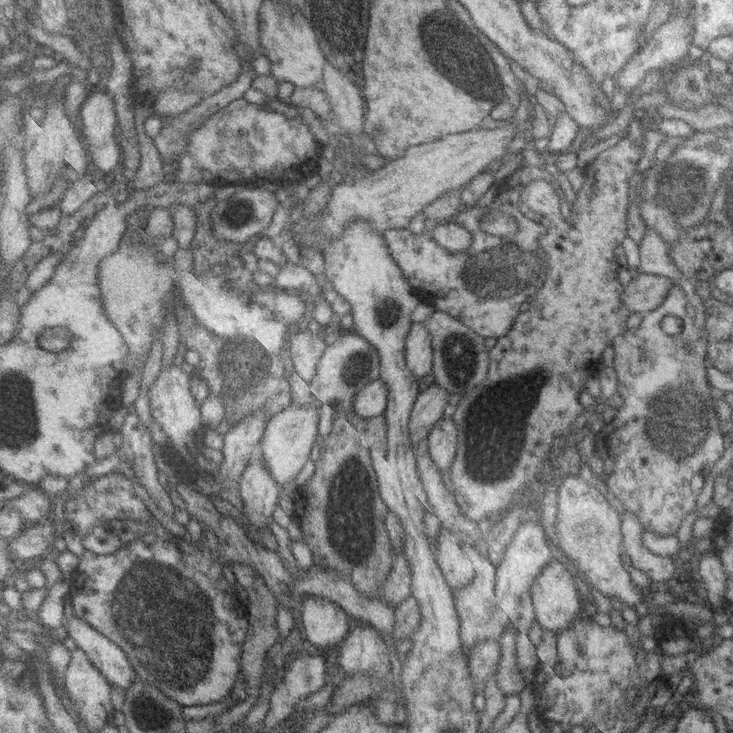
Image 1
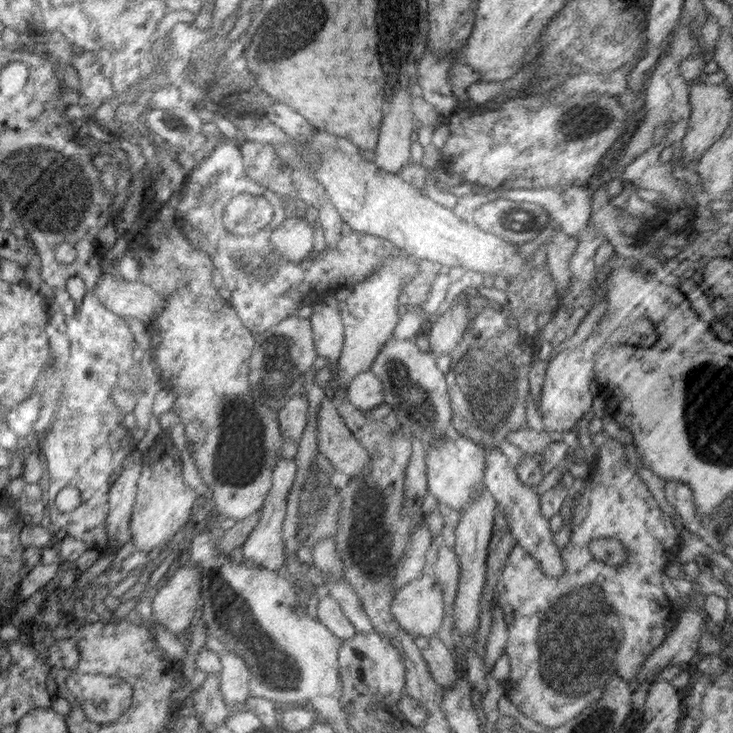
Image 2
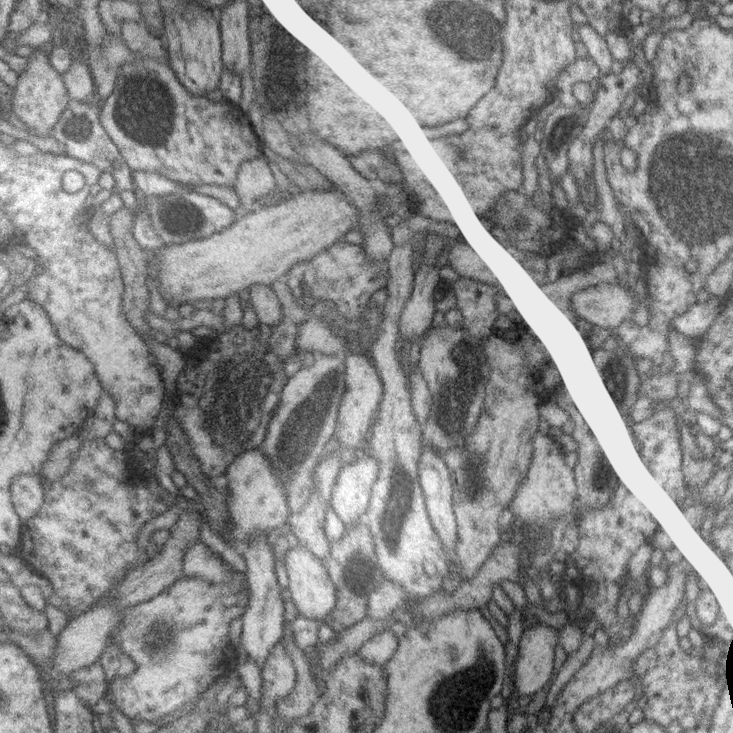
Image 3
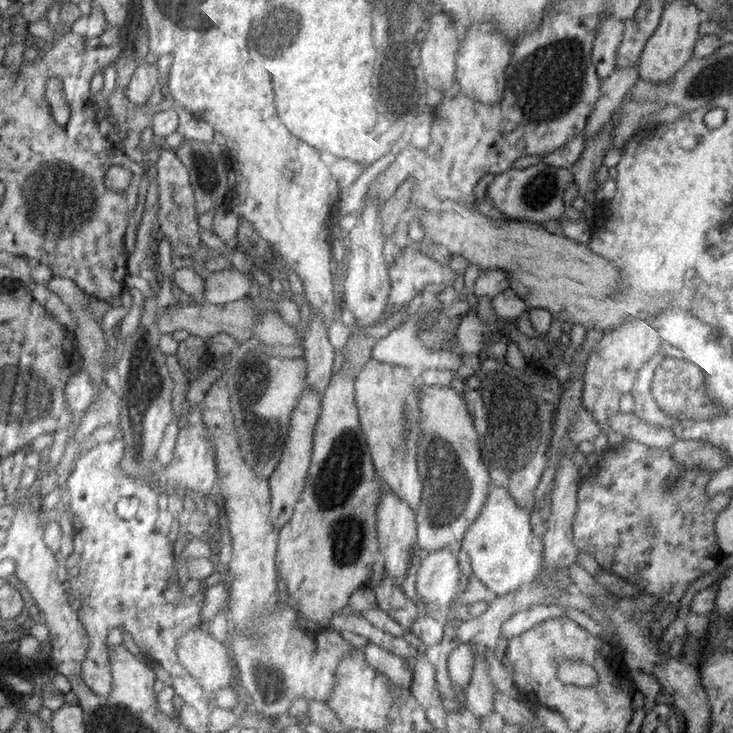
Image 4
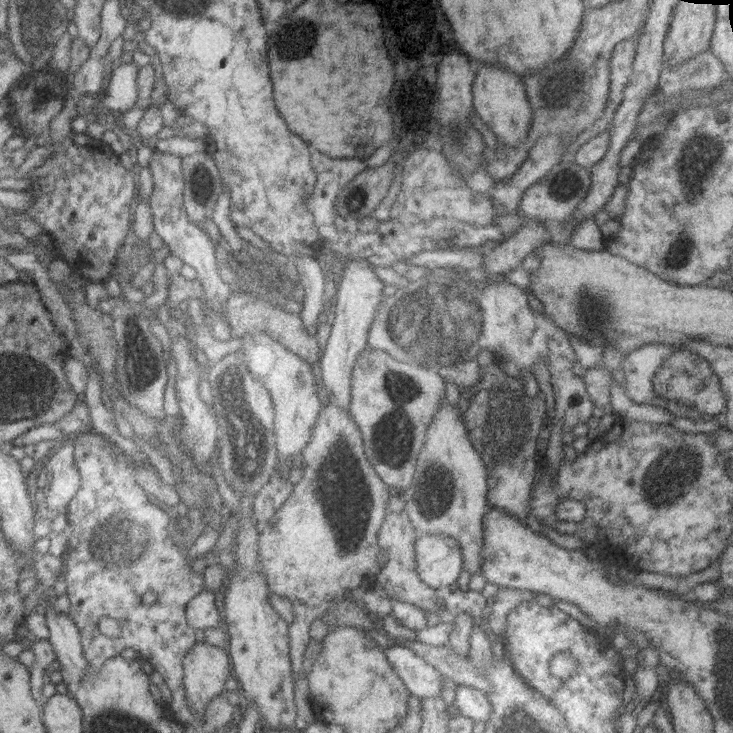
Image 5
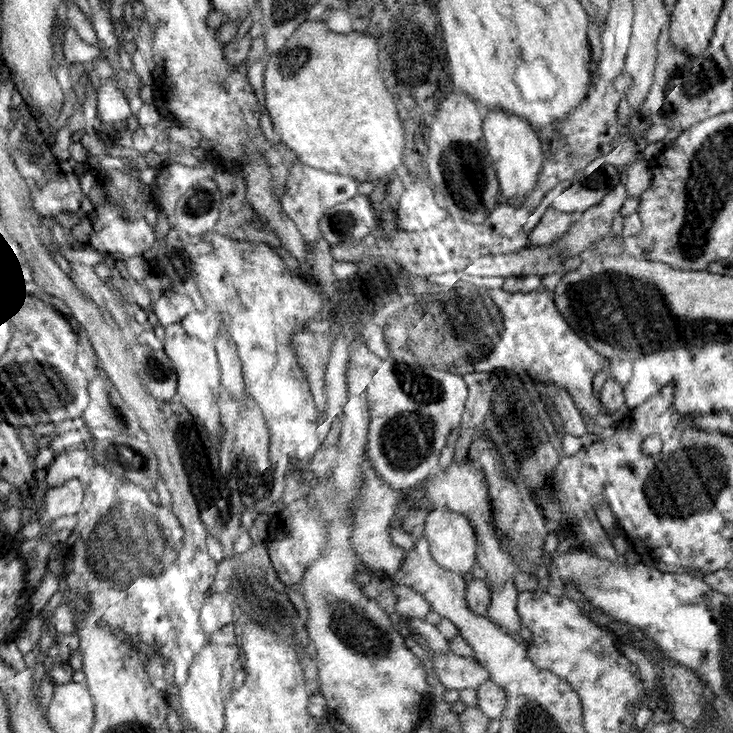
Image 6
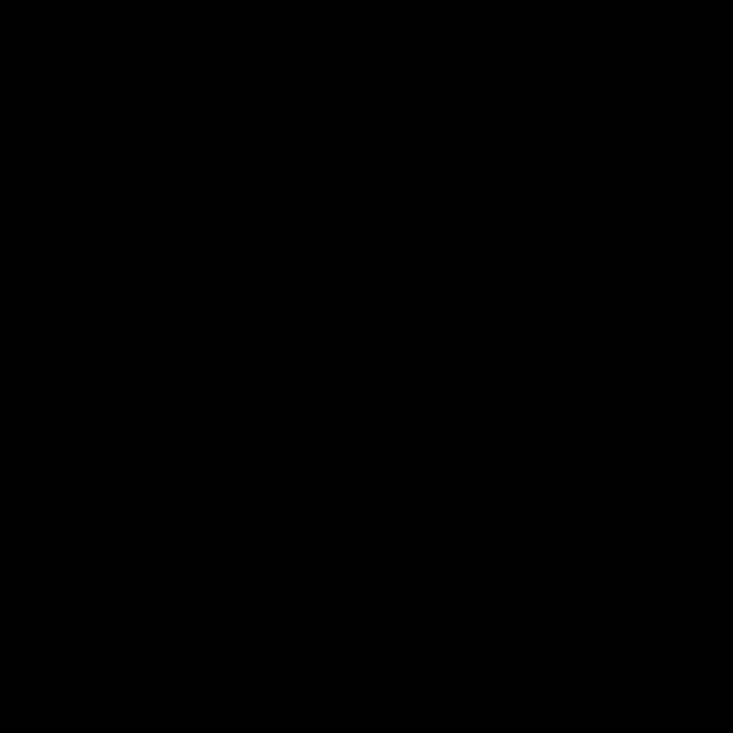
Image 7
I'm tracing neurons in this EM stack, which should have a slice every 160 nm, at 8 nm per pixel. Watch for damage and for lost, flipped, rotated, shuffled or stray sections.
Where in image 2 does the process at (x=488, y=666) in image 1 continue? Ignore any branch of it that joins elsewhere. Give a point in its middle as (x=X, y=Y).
(x=234, y=676)

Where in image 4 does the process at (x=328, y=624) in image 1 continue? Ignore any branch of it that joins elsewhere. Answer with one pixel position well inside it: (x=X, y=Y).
(x=438, y=580)

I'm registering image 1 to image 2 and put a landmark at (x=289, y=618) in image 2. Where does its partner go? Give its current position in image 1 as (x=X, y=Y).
(x=442, y=637)

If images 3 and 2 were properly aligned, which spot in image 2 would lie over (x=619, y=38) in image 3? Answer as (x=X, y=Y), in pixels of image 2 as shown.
(x=105, y=60)

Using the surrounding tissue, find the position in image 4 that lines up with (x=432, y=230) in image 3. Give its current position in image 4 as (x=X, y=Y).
(x=307, y=239)

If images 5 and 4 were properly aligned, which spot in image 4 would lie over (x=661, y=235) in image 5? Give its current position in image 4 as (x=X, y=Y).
(x=650, y=226)

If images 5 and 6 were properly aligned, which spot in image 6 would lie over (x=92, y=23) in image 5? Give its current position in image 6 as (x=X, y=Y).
(x=75, y=27)

